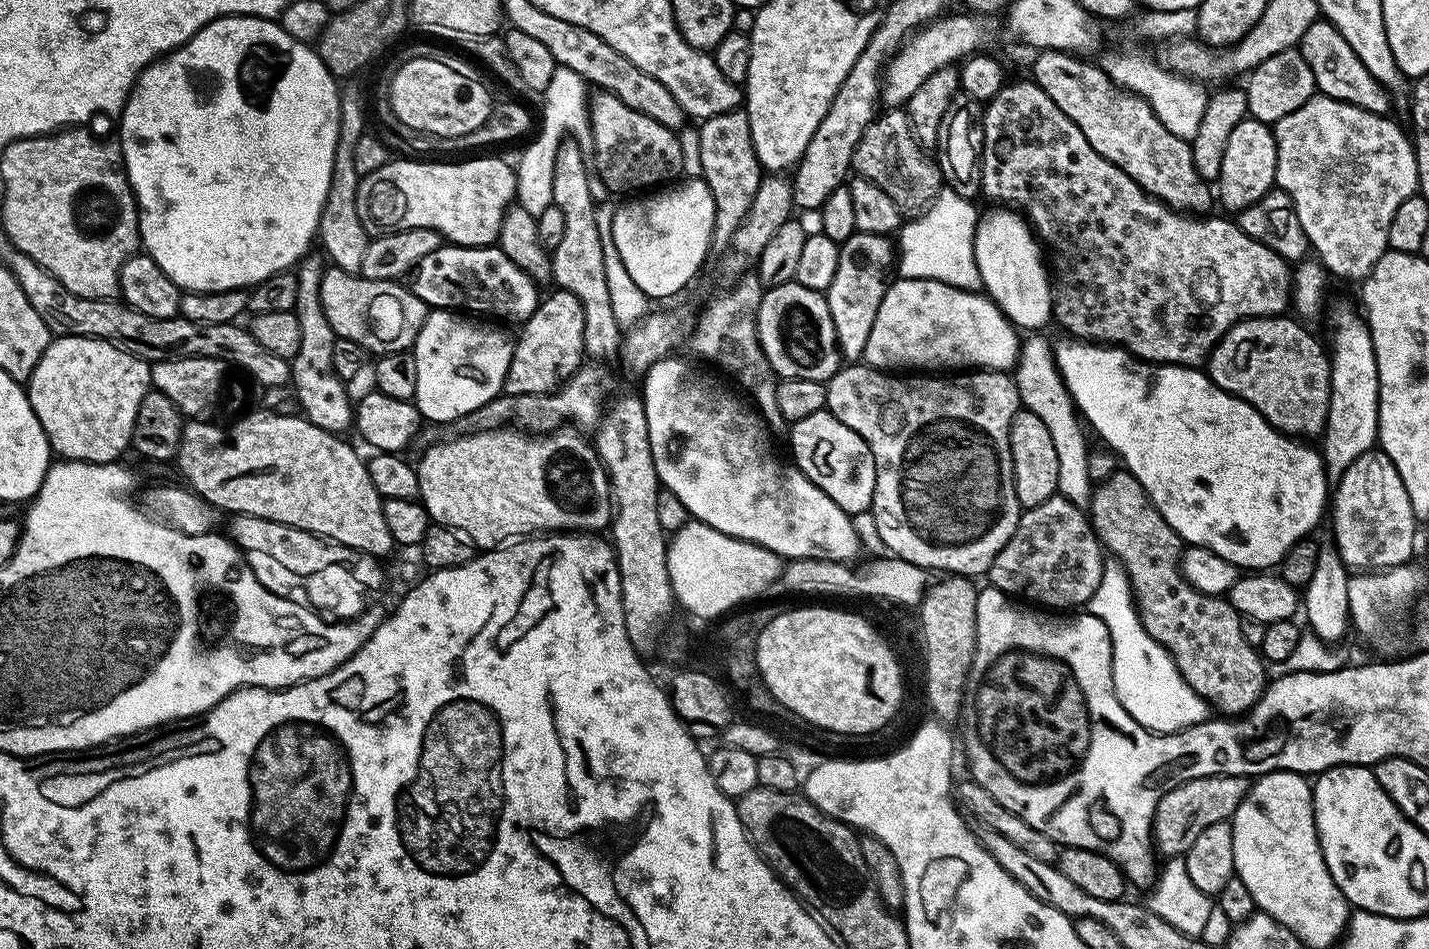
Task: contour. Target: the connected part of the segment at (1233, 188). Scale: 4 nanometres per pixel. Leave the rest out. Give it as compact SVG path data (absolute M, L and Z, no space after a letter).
M1245 118L1234 126L1225 154L1221 162L1218 179L1218 200L1233 214L1249 208L1255 200L1260 200L1272 191L1276 182L1276 134L1261 120Z

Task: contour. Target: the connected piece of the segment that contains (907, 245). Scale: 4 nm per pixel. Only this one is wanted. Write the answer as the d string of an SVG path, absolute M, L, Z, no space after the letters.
M954 190L945 191L942 202L923 212L921 216L909 219L899 229L898 248L904 253L901 256L899 253L898 268L900 264L904 271L901 273L905 277L937 280L964 292L974 292L981 287L980 271L974 254L978 211L972 203L971 199L960 196Z

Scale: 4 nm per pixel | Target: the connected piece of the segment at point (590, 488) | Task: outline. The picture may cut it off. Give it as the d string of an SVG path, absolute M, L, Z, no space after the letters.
M497 426L483 428L481 432L453 435L453 440L444 440L441 444L432 444L424 452L420 464L415 465L420 487L420 503L437 524L445 524L457 528L464 535L469 536L473 544L480 550L491 550L513 538L528 538L533 534L559 534L562 532L582 532L596 534L611 525L614 515L614 501L612 499L612 486L608 482L608 472L596 454L595 447L584 440L580 440L581 433L568 426L561 426L547 434L529 434L516 426Z

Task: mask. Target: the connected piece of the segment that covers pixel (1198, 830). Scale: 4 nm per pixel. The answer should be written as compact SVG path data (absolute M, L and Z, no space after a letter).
M1199 776L1167 792L1158 802L1152 819L1155 851L1164 858L1184 856L1190 846L1194 846L1194 838L1198 838L1206 826L1214 826L1214 822L1223 820L1231 821L1249 787L1247 776Z

